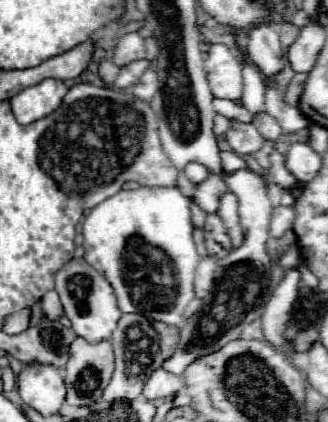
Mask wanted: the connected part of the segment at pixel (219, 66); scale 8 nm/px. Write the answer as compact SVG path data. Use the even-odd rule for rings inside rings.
M211 45L209 57L205 61L207 79L211 91L219 99L241 99L243 95L243 75L241 63L225 45Z

